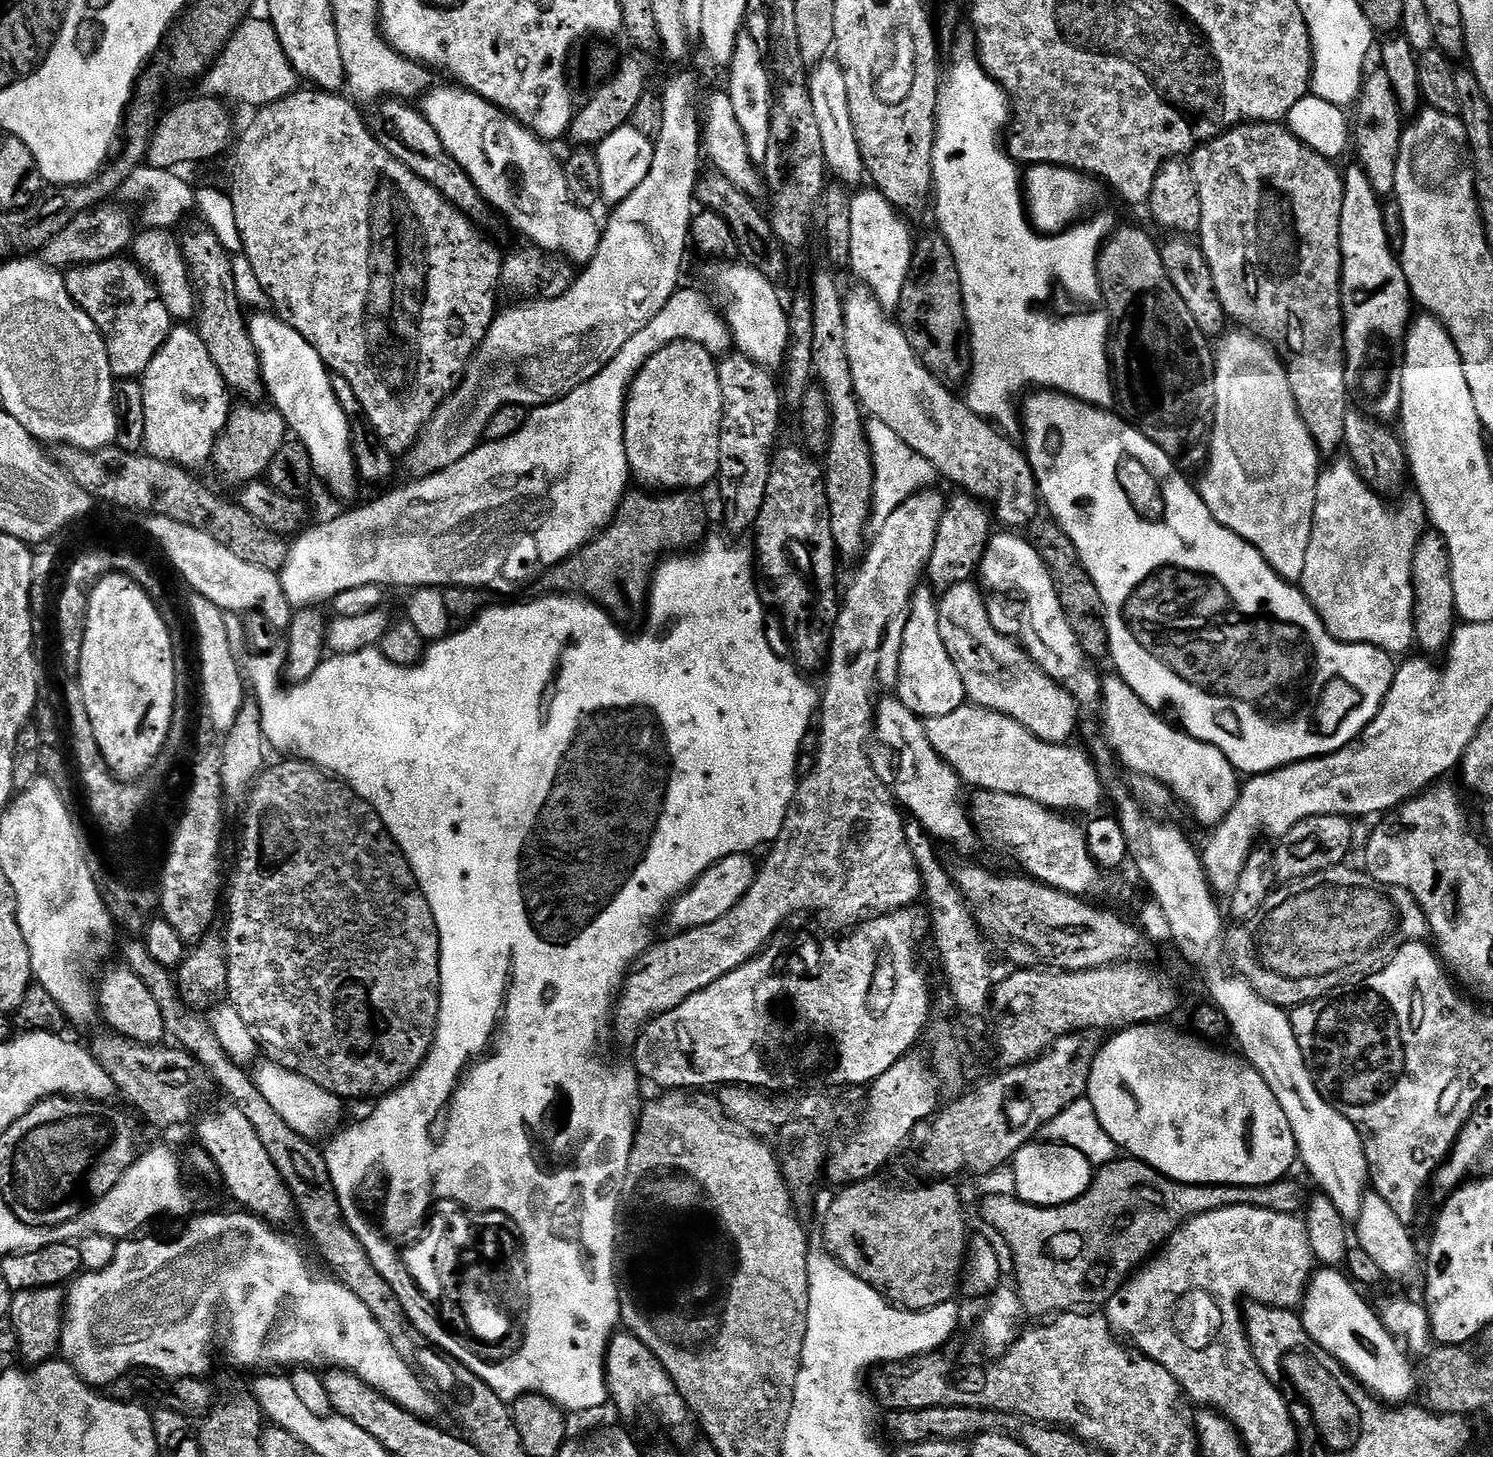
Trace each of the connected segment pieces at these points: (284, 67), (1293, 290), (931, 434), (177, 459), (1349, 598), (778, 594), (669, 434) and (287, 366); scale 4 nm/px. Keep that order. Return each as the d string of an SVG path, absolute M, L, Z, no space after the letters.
M249 18L232 35L230 43L217 56L198 87L201 93L211 97L223 98L228 102L241 100L249 104L252 110L259 110L265 104L273 104L292 95L301 84L290 58L286 58L286 50L282 50L282 42L278 42L278 34L271 20Z
M1283 123L1236 125L1219 138L1199 146L1191 153L1190 163L1202 211L1198 243L1210 266L1210 274L1214 274L1214 290L1218 290L1218 298L1224 307L1225 317L1231 323L1232 320L1236 323L1233 325L1251 332L1253 336L1263 338L1276 349L1277 356L1284 361L1284 367L1288 369L1290 390L1294 390L1294 402L1298 406L1298 414L1302 414L1302 422L1306 424L1306 430L1312 435L1317 448L1324 454L1341 451L1344 443L1343 426L1350 409L1350 403L1348 403L1350 393L1344 365L1344 307L1340 305L1340 275L1344 269L1340 245L1342 198L1344 197L1344 178L1341 169L1336 169L1337 165L1333 161L1318 155L1313 148L1306 147Z
M860 290L849 296L847 293L844 300L845 348L861 409L869 417L886 422L886 426L890 426L890 430L894 430L894 434L898 434L898 438L906 442L906 446L931 462L941 477L945 476L950 483L957 484L957 489L987 505L997 521L1000 519L1002 523L1009 524L1012 527L1009 529L1012 530L1031 525L1037 519L1036 511L1041 511L1042 501L1038 495L1036 475L1032 473L1027 455L1019 447L1016 449L989 421L969 410L961 397L959 400L958 397L951 396L948 393L951 391L924 369L910 342L904 337L899 323L892 321L891 324L887 319L890 320L871 292Z
M173 327L172 333L154 354L150 366L143 374L142 391L143 451L159 460L168 460L181 466L207 461L218 435L227 424L230 391L195 327Z
M1351 459L1336 460L1329 468L1327 465L1318 482L1310 546L1306 550L1306 570L1302 570L1298 584L1333 638L1346 644L1372 644L1383 652L1397 654L1413 647L1416 638L1412 617L1416 605L1412 563L1414 550L1420 545L1430 521L1424 502L1419 498L1402 501L1397 512L1391 512L1386 501L1356 472Z
M788 444L785 448L777 447L772 453L772 469L770 470L770 478L765 488L765 498L762 502L761 513L754 525L754 533L756 532L756 544L754 543L754 571L758 581L761 597L769 605L772 604L780 611L780 616L784 619L784 628L788 631L788 636L792 639L792 652L795 663L801 669L816 668L825 663L828 659L828 649L830 647L830 633L832 626L836 622L836 616L840 613L840 600L838 599L838 588L836 592L836 560L838 561L838 553L836 551L836 543L834 542L834 534L830 530L830 510L828 509L828 499L826 498L826 490L824 489L824 470L823 467L812 456L808 454L803 447Z
M677 340L674 344L668 344L662 350L658 350L649 358L632 378L632 383L624 401L624 449L628 459L628 470L633 481L636 480L644 490L700 490L703 484L717 479L719 470L719 432L720 419L724 415L724 402L722 392L719 390L719 370L713 353L706 351L689 340Z
M253 313L246 325L259 358L265 391L272 396L273 407L282 414L287 429L306 446L315 477L326 480L334 495L348 500L358 485L351 448L352 424L333 392L331 375L318 352L296 330L273 313L262 313Z

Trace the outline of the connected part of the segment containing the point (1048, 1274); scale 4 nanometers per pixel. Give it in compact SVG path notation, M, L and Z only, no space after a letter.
M1117 1158L1112 1163L1103 1165L1093 1175L1092 1184L1086 1192L1068 1204L1044 1208L1042 1205L1027 1204L1015 1194L988 1196L980 1208L980 1216L1002 1236L1013 1253L1017 1282L1014 1286L1023 1313L1038 1318L1036 1320L1044 1320L1060 1313L1107 1305L1109 1298L1120 1289L1120 1285L1153 1253L1163 1249L1168 1239L1185 1222L1201 1216L1204 1212L1245 1204L1278 1214L1294 1216L1303 1213L1306 1208L1304 1188L1292 1179L1275 1180L1272 1184L1180 1184L1176 1180L1169 1180L1140 1160Z

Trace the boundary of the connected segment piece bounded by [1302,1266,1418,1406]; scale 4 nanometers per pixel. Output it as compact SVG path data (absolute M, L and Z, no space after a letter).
M1324 1266L1313 1271L1302 1301L1304 1329L1322 1350L1338 1358L1344 1369L1377 1400L1388 1406L1403 1406L1413 1399L1415 1392L1417 1395L1417 1373L1416 1376L1412 1373L1405 1349L1386 1330L1379 1311L1364 1301L1363 1294L1343 1271L1340 1273L1335 1267Z

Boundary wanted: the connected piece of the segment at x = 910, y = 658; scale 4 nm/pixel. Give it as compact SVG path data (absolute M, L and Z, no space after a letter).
M928 586L917 587L908 607L906 634L902 634L898 699L921 718L950 714L966 703L962 678L942 642L942 630L938 630L939 609L937 594Z

